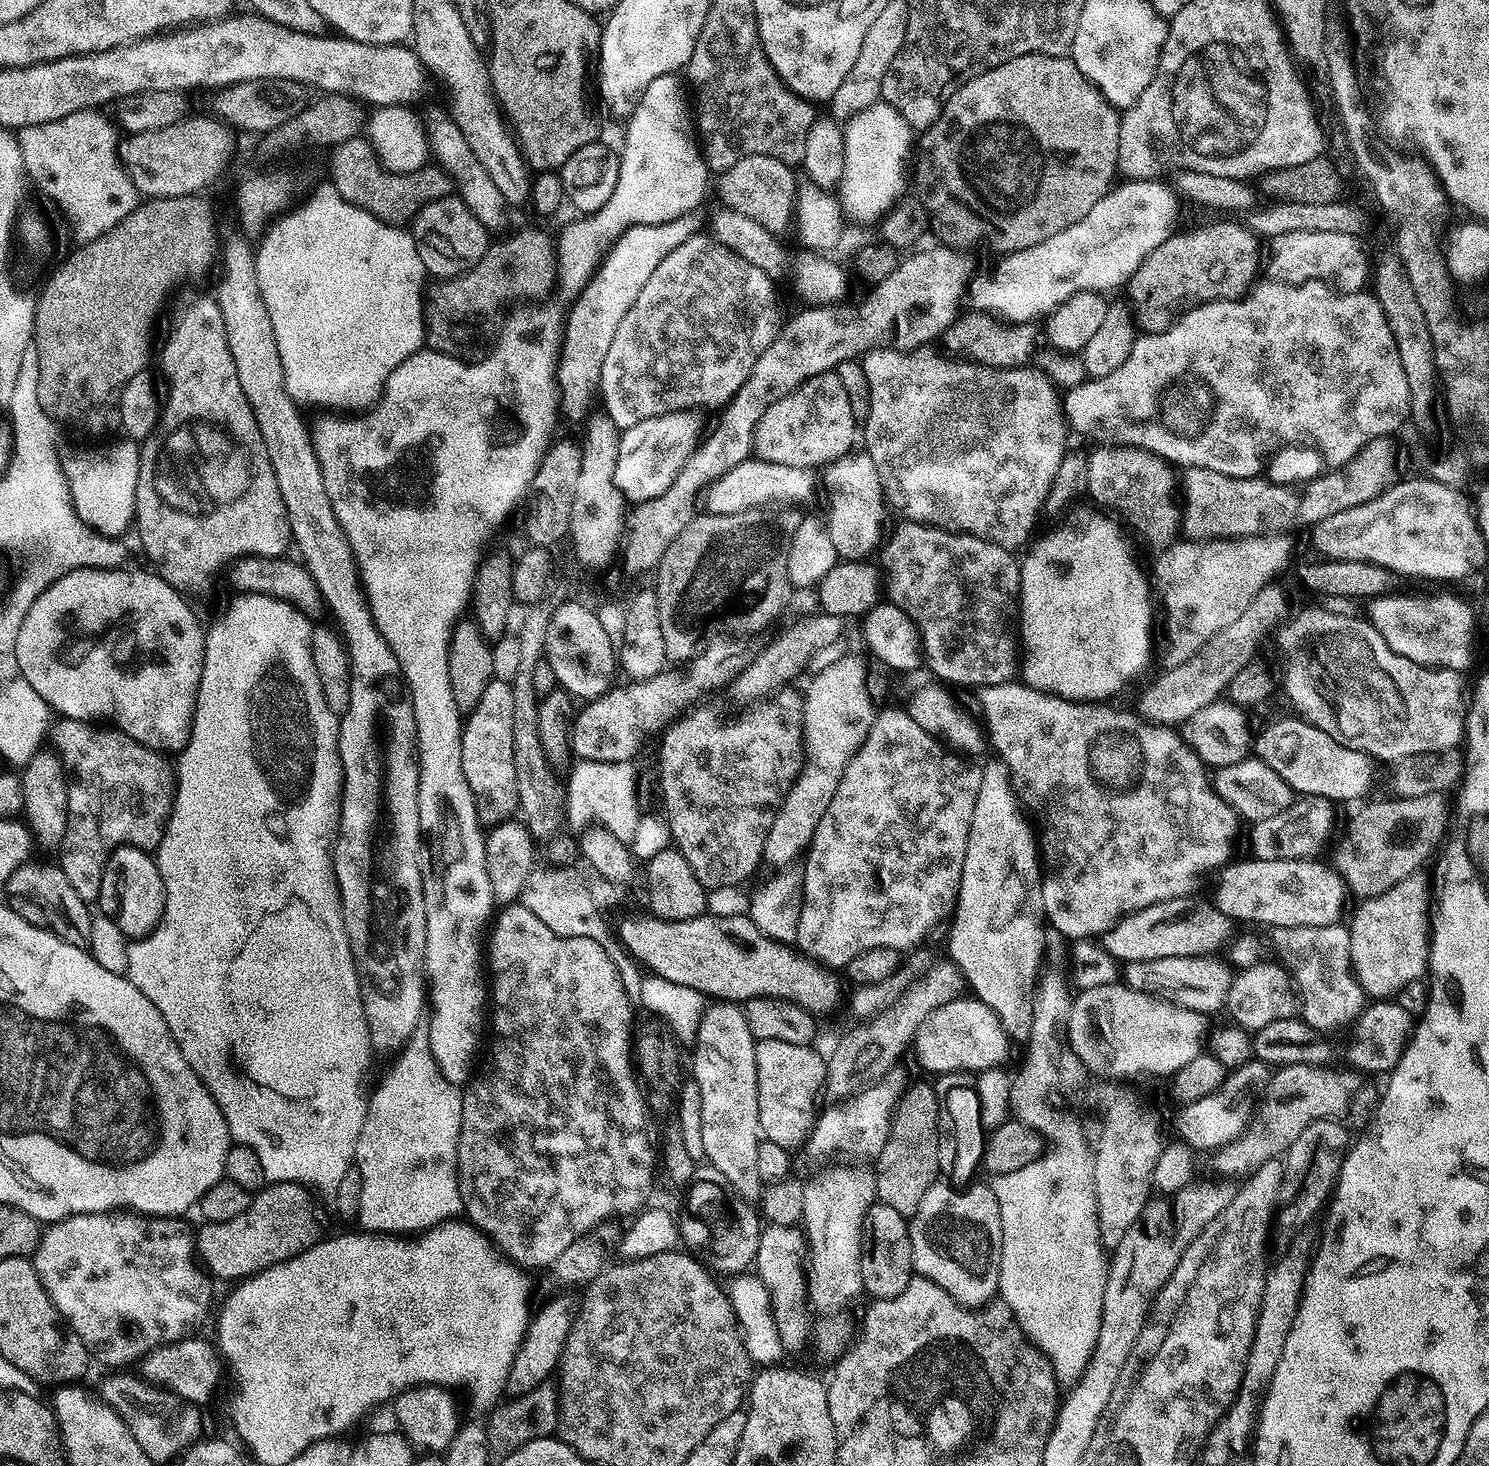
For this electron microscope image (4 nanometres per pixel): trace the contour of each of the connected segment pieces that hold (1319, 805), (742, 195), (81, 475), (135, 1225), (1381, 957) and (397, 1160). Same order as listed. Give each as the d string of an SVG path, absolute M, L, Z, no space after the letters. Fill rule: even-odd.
M1322 795L1300 796L1290 808L1253 823L1250 842L1253 857L1262 861L1311 859L1320 854L1320 850L1329 840L1330 830L1334 826L1333 801L1324 799Z
M754 154L741 156L725 168L728 169L720 176L720 196L729 209L754 219L775 234L783 234L787 228L789 231L794 220L798 176L788 169L791 167L785 161L777 156Z
M127 438L121 441L121 444L112 444L109 448L88 448L73 456L65 455L62 460L68 493L72 495L72 505L78 518L93 532L113 538L123 537L123 532L133 527L136 515L140 448Z
M113 1210L111 1212L84 1212L81 1216L67 1216L64 1220L49 1223L41 1231L40 1244L31 1257L34 1270L46 1290L46 1294L50 1294L56 1309L60 1311L72 1331L78 1334L78 1338L82 1338L82 1342L95 1359L97 1356L104 1364L126 1364L130 1360L137 1361L146 1356L152 1349L159 1348L161 1344L187 1337L189 1335L188 1327L195 1320L203 1318L204 1311L207 1310L208 1303L212 1300L213 1281L209 1279L205 1269L198 1263L198 1251L195 1239L193 1239L193 1229L188 1229L183 1224L184 1222L183 1219L171 1216L150 1216L137 1214L131 1210Z
M1423 873L1408 875L1382 895L1365 899L1366 910L1374 910L1374 956L1388 974L1390 988L1398 993L1427 973L1431 952L1432 901L1430 886Z
M426 1042L409 1043L396 1057L396 1065L385 1074L384 1081L376 1092L376 1100L368 1100L368 1113L364 1119L362 1134L356 1143L354 1164L359 1168L362 1178L359 1227L366 1232L419 1234L435 1228L445 1220L459 1217L465 1207L464 1200L460 1197L462 1184L456 1167L464 1097L461 1089L444 1077Z

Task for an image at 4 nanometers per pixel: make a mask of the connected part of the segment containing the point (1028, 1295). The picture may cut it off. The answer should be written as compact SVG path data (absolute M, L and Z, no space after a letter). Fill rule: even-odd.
M1049 1151L1044 1154L1044 1164L1034 1161L1012 1173L997 1175L990 1187L998 1198L1002 1230L999 1299L1015 1316L1024 1335L1052 1363L1057 1385L1071 1386L1086 1370L1098 1342L1110 1265L1100 1237L1094 1168L1088 1168L1088 1164L1064 1164L1060 1156Z

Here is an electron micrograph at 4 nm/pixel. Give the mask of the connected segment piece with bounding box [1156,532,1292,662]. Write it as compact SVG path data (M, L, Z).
M1267 532L1259 536L1232 537L1226 540L1212 538L1199 543L1202 545L1198 548L1195 544L1192 540L1175 541L1161 551L1156 566L1158 580L1164 586L1170 654L1172 659L1179 662L1190 658L1208 638L1227 627L1232 620L1238 619L1260 589L1275 579L1273 577L1287 564L1292 554L1292 542L1288 537Z

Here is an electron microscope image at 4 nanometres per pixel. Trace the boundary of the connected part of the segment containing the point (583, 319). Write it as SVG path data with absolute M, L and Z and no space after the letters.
M620 250L616 252L610 262L602 259L599 267L589 280L589 284L582 294L573 302L571 308L567 309L564 321L564 339L560 342L560 365L556 368L556 387L560 389L560 407L563 415L568 415L572 420L583 421L589 415L593 398L599 393L599 378L601 377L602 362L606 362L606 354L610 350L610 345L614 338L614 333L618 331L618 326L622 318L626 318L626 310L634 306L638 294L642 291L642 286L646 286L646 281L650 279L650 274L654 274L654 269L658 264L644 262L640 266L624 266L624 256L620 258Z

